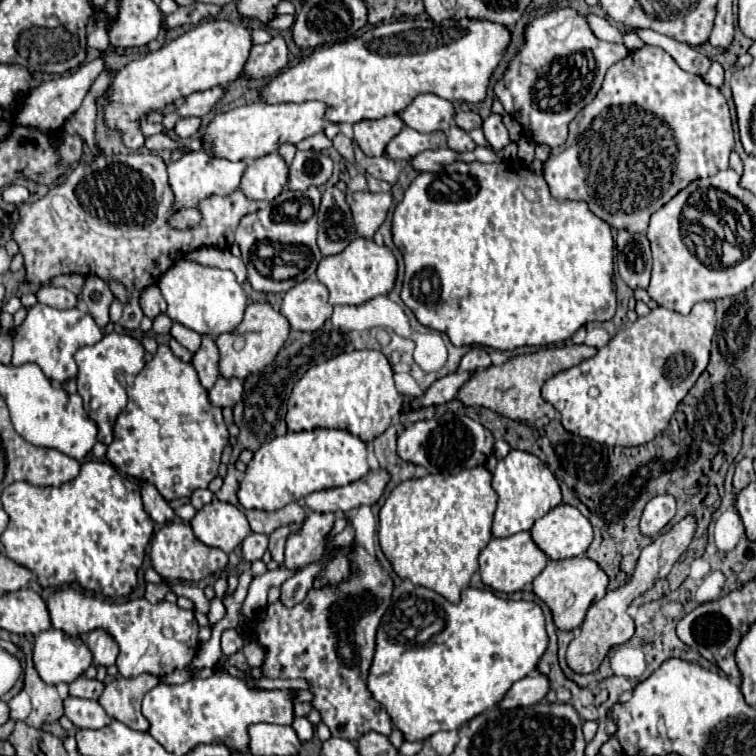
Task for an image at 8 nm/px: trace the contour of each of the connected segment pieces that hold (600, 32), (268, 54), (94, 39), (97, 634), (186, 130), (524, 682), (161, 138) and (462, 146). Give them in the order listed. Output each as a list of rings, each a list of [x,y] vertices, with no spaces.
[[[586,14],[586,20],[596,38],[606,40],[606,42],[622,42],[622,32],[616,26],[612,26],[608,20],[604,20],[596,14]]]
[[[278,34],[262,48],[252,48],[244,74],[252,78],[264,78],[280,72],[286,66],[288,66],[288,48],[284,38]]]
[[[102,22],[94,24],[94,28],[90,30],[90,34],[88,34],[88,46],[98,48],[98,50],[106,50],[108,48],[108,34],[106,34],[106,28],[104,28]]]
[[[94,630],[88,634],[86,640],[90,652],[92,652],[92,664],[94,666],[112,666],[118,658],[118,646],[116,642],[104,632],[104,630]]]
[[[184,118],[184,120],[180,120],[180,122],[176,124],[174,132],[176,132],[176,136],[180,136],[180,138],[190,138],[192,134],[198,132],[198,128],[200,128],[200,118]]]
[[[532,674],[526,676],[510,686],[506,696],[500,700],[498,708],[508,710],[508,708],[520,708],[520,706],[532,706],[540,702],[548,692],[548,680],[542,674]]]
[[[156,134],[156,136],[150,136],[148,138],[148,150],[176,150],[176,148],[180,148],[180,142],[176,142],[176,140],[172,140],[172,138],[168,138],[168,136],[164,136],[164,134]]]
[[[452,126],[448,132],[448,148],[454,152],[472,152],[476,148],[476,144],[468,136],[468,132],[464,132],[458,126]]]

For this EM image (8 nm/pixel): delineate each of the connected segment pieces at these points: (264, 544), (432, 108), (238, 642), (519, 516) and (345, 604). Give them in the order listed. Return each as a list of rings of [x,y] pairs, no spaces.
[[[250,534],[242,542],[242,556],[248,562],[254,562],[254,560],[262,558],[266,548],[268,548],[268,536],[266,534]]]
[[[420,94],[400,112],[400,118],[418,132],[448,132],[454,112],[456,108],[452,102],[436,94]]]
[[[224,630],[222,632],[222,654],[224,656],[232,656],[242,646],[244,646],[244,640],[242,640],[240,632],[236,632],[236,630]]]
[[[510,450],[506,458],[498,460],[498,466],[492,474],[492,488],[498,494],[498,508],[494,512],[492,524],[494,538],[504,538],[522,530],[530,530],[538,518],[542,518],[562,502],[560,486],[552,472],[536,456],[522,450]]]
[[[358,542],[352,544],[348,552],[348,560],[350,560],[350,576],[346,580],[342,580],[340,584],[310,588],[306,598],[292,608],[284,606],[280,600],[274,604],[268,604],[260,612],[260,616],[254,620],[252,630],[258,644],[266,650],[268,668],[262,668],[264,674],[268,678],[304,678],[310,686],[310,692],[314,694],[310,704],[320,712],[322,722],[330,728],[332,736],[354,742],[366,732],[380,732],[384,736],[392,732],[390,716],[386,714],[382,704],[378,704],[372,698],[372,694],[366,688],[366,676],[374,656],[376,628],[386,608],[392,602],[394,580],[390,578],[390,574],[384,572],[378,560]]]

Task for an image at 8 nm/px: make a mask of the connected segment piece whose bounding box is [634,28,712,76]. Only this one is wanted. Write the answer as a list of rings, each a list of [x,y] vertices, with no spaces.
[[[634,28],[634,32],[640,36],[642,42],[646,44],[652,44],[652,46],[660,46],[662,50],[666,50],[682,70],[686,72],[692,72],[692,74],[698,74],[698,76],[704,76],[710,68],[710,58],[706,54],[702,54],[698,48],[690,46],[690,44],[684,44],[684,42],[678,42],[678,40],[672,40],[668,36],[662,36],[658,32],[652,32],[648,28]]]

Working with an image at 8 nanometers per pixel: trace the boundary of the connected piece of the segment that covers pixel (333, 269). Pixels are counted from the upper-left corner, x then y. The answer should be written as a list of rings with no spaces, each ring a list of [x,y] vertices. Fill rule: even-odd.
[[[356,238],[352,244],[348,244],[348,248],[344,248],[344,252],[322,258],[316,274],[318,280],[330,290],[330,304],[356,306],[372,300],[374,296],[388,294],[394,288],[398,276],[398,262],[390,248],[378,246],[374,240],[368,238]]]

